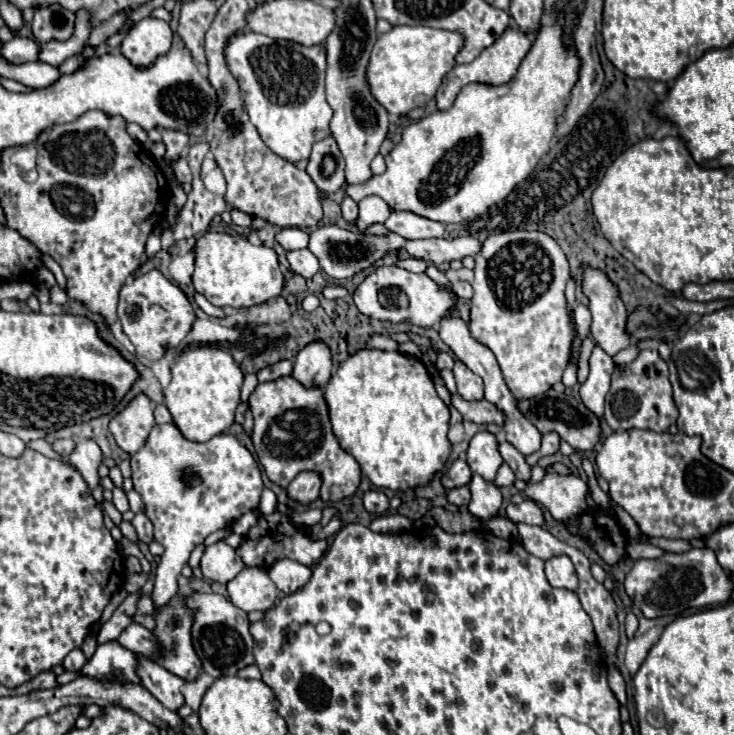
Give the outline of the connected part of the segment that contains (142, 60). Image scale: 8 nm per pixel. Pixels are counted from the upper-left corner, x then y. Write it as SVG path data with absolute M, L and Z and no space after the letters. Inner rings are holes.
M144 17L126 33L120 51L136 67L150 67L156 57L168 53L172 47L172 29L166 21Z

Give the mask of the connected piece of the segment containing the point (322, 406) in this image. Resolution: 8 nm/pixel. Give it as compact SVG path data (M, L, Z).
M288 375L278 377L276 381L258 383L248 403L254 415L252 443L260 465L272 483L286 487L300 471L316 471L322 479L320 499L326 503L338 503L358 491L362 479L360 465L334 437L322 389L306 389Z

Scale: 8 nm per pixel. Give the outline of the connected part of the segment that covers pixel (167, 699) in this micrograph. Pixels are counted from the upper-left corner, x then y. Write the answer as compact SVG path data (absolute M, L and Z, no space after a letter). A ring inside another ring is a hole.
M138 655L138 667L136 673L140 673L140 683L168 709L178 711L184 705L184 697L180 693L180 687L184 685L184 679L176 677L174 673L168 673L166 669L160 669L156 661Z

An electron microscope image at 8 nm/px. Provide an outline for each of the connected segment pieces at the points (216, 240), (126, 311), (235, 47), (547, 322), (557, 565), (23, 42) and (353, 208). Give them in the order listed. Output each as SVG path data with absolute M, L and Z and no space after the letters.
M206 233L196 241L192 251L196 255L192 285L216 307L254 307L282 293L284 277L276 251L270 247L252 245L248 239L228 233Z
M152 269L122 285L118 301L118 319L122 323L126 337L136 347L136 353L146 361L154 363L160 361L170 349L178 347L178 343L192 329L196 315L188 297L160 271Z
M244 31L234 33L226 41L224 49L226 65L240 85L240 97L246 105L252 125L258 129L262 141L282 159L296 163L310 157L310 149L316 141L330 135L328 123L332 119L332 107L324 97L324 73L326 73L326 49L324 45L304 47L294 41L274 41L260 33Z
M504 231L490 235L480 253L476 253L474 265L474 297L470 299L470 333L476 341L484 343L496 357L504 381L518 401L532 399L548 391L556 381L562 379L566 365L572 355L574 339L574 317L568 311L564 295L566 281L570 277L570 265L556 241L540 231Z
M564 555L546 561L546 577L552 587L568 589L568 591L578 589L578 577L576 571L572 569L572 561L568 561L568 557Z
M14 35L12 41L4 43L2 47L2 55L10 61L10 63L28 63L28 61L38 61L38 53L40 53L40 45L32 39Z
M344 197L344 201L340 203L340 207L342 207L342 215L344 215L344 219L348 221L348 223L354 223L354 219L358 217L358 205L356 205L356 201L352 199L352 197Z

